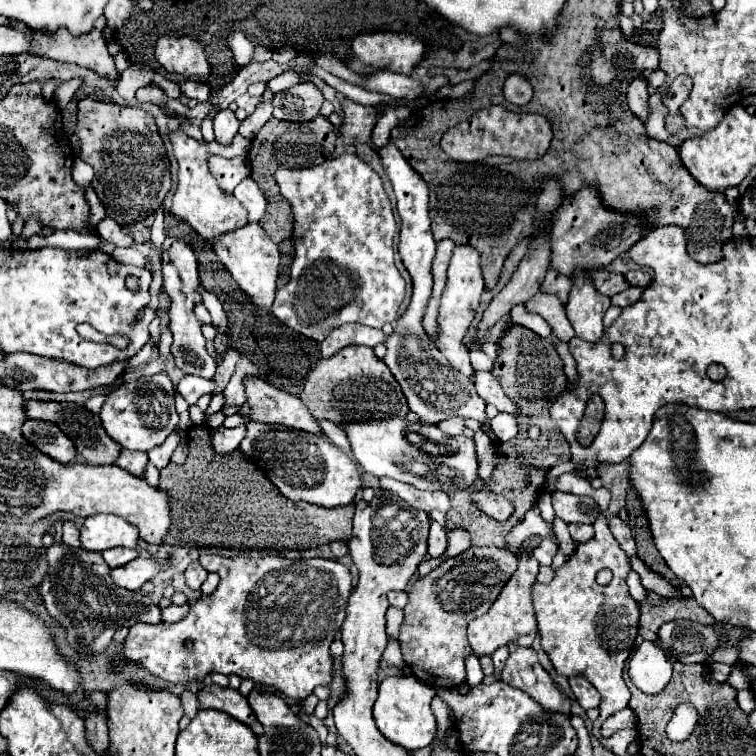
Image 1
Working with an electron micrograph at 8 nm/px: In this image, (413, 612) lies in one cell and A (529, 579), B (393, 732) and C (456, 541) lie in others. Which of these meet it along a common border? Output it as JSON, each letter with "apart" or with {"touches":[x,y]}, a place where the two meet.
{"A":{"touches":[490,606]},"B":{"touches":[423,682]},"C":{"touches":[458,554]}}

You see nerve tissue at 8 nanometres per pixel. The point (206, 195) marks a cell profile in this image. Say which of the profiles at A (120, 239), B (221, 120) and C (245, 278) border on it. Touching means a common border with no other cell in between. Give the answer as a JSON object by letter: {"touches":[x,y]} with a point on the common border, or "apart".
{"A":"apart","B":{"touches":[226,144]},"C":{"touches":[228,231]}}

